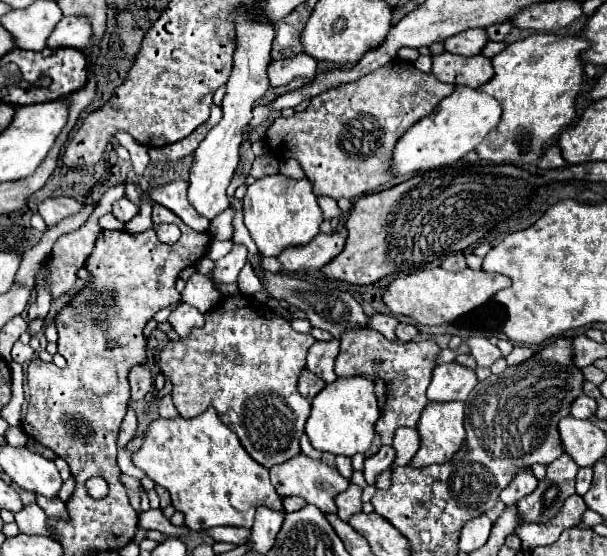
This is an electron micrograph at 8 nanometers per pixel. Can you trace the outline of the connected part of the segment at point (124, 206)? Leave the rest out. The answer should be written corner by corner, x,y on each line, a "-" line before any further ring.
122,198
122,200
116,200
114,204
112,204
112,214
120,220
120,222
128,222
128,220
132,220
136,214
138,214
138,206
134,206
128,198

